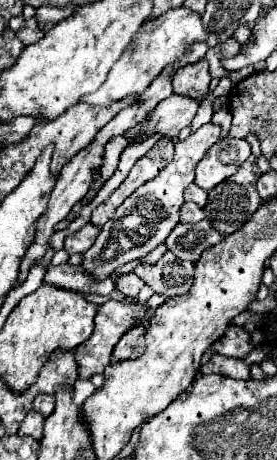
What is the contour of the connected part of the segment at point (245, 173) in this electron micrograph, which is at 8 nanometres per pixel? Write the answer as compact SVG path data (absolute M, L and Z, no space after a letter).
M247 160L247 162L241 164L241 168L239 168L239 172L235 172L235 176L223 180L223 184L217 184L209 192L209 198L207 198L207 204L205 204L203 212L205 212L205 218L211 220L211 226L217 232L223 232L223 236L233 234L235 230L239 230L253 216L253 212L261 204L257 188L255 188L259 176L261 176L261 170L257 168L257 164L253 164L253 162Z

